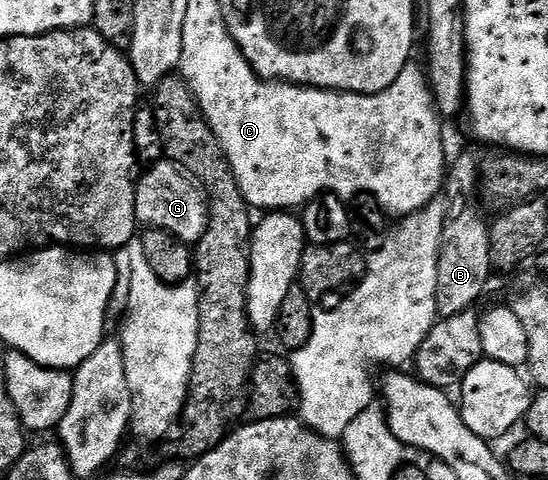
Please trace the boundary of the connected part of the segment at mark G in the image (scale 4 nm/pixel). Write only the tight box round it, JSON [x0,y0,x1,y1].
[135,159,208,245]

